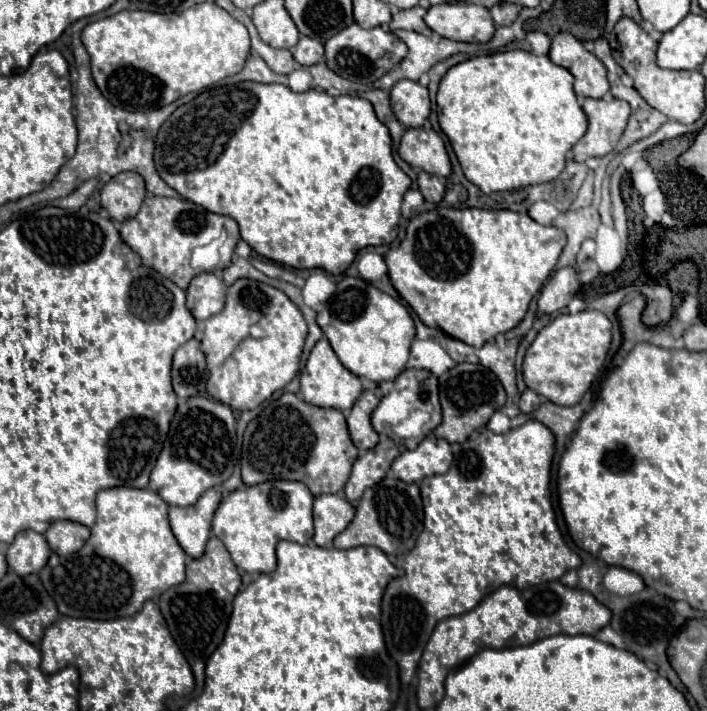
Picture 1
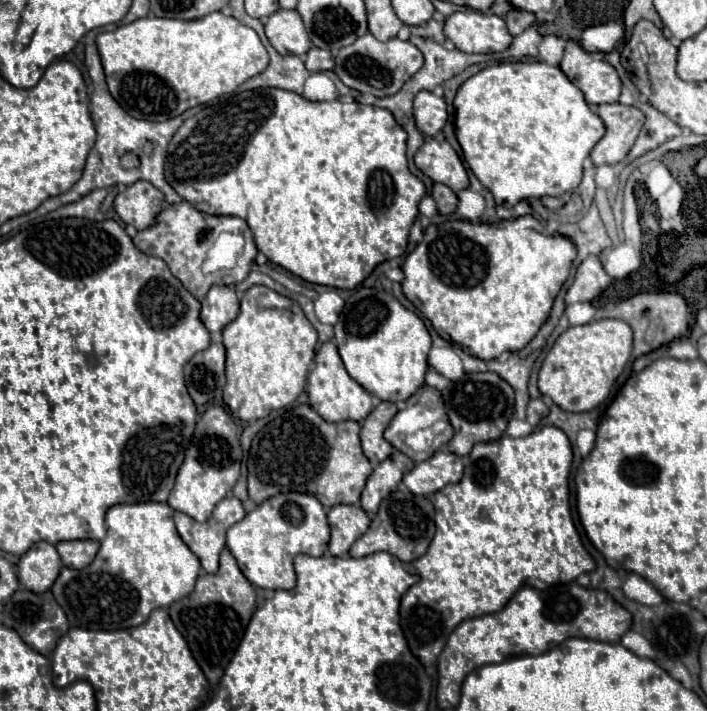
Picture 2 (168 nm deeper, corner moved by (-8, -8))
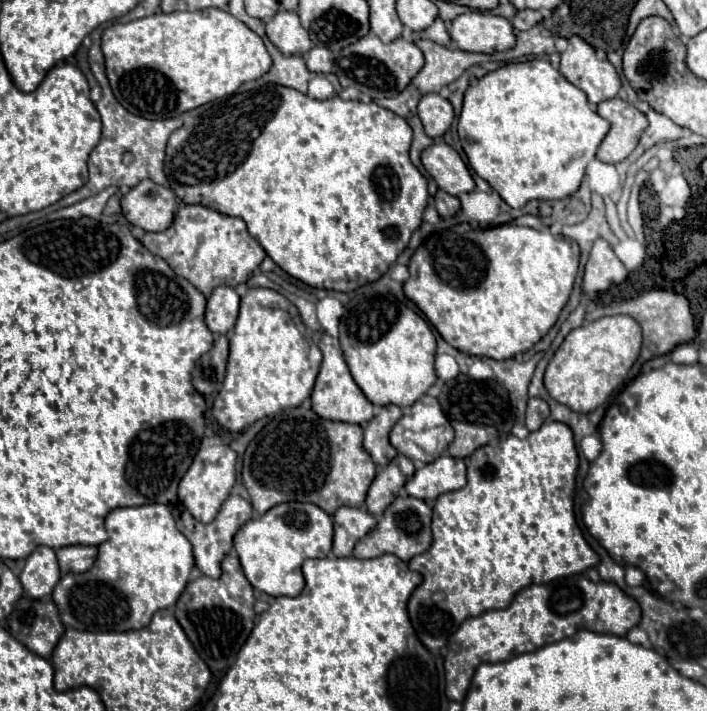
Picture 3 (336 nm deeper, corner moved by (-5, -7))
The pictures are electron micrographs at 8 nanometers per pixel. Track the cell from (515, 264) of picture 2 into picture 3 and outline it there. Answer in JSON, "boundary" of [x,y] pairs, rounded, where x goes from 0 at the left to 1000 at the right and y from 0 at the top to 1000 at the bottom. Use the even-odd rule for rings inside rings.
{"boundary":[[[653,314],[611,328],[603,333],[603,342],[586,353],[577,373],[580,390],[571,395],[571,412],[642,491],[673,502],[719,505],[747,494],[786,454],[806,418],[818,367],[820,350],[815,342],[784,333],[769,316],[755,322],[738,314],[716,314],[693,322],[668,322]]]}

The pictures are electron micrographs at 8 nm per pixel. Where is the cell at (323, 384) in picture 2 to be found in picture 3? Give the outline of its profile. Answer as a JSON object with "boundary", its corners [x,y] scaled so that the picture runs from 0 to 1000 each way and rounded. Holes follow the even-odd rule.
{"boundary":[[[447,468],[441,477],[450,485],[450,491],[455,494],[455,499],[458,499],[455,513],[453,513],[453,525],[447,530],[447,539],[444,539],[444,547],[441,547],[441,556],[438,556],[441,575],[455,589],[518,598],[529,586],[529,570],[518,561],[518,556],[501,539],[501,533],[498,533],[498,527],[492,522],[492,513],[487,508],[487,499],[484,499],[478,477],[467,474],[464,468]]]}

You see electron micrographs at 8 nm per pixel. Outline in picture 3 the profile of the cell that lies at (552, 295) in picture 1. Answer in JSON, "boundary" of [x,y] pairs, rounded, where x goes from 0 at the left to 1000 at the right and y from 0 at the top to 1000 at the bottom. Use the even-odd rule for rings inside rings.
{"boundary":[[[843,336],[829,378],[826,378],[826,395],[823,395],[823,412],[846,412],[857,409],[863,401],[874,401],[885,392],[888,381],[874,367],[868,353],[854,336]]]}

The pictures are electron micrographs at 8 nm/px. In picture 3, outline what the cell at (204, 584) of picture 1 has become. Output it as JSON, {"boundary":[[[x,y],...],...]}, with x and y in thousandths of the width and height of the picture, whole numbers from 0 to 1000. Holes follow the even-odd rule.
{"boundary":[[[325,775],[314,789],[314,809],[308,814],[283,812],[269,817],[263,831],[255,837],[246,854],[246,868],[252,871],[255,882],[263,887],[266,899],[272,902],[274,913],[280,916],[283,927],[297,938],[297,944],[317,944],[322,941],[339,910],[345,907],[348,896],[359,882],[359,831],[351,820],[337,781]]]}

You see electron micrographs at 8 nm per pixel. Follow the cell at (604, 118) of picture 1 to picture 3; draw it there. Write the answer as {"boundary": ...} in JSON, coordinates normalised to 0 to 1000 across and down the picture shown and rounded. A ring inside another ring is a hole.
{"boundary":[[[877,136],[851,142],[846,148],[846,162],[863,170],[863,184],[843,212],[843,224],[851,229],[877,229],[900,207],[908,184],[917,179],[917,167],[897,148],[880,142]]]}

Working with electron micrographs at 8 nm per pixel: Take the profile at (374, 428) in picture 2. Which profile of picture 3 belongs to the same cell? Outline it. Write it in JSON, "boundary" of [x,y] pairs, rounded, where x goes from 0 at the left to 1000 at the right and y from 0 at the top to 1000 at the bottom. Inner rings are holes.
{"boundary":[[[546,570],[537,575],[537,581],[521,592],[515,603],[515,632],[526,643],[535,660],[543,660],[552,646],[560,643],[560,632],[549,620],[549,609],[557,601],[557,595],[569,586],[566,572]]]}

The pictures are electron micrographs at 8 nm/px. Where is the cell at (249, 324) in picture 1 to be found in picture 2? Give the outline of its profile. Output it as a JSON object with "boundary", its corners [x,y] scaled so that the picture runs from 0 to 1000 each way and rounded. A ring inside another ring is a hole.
{"boundary":[[[355,402],[341,419],[341,442],[315,464],[315,484],[321,489],[321,540],[315,546],[315,565],[332,588],[352,594],[375,588],[383,577],[395,577],[417,565],[431,549],[437,515],[443,512],[446,501],[448,464],[431,447],[420,425],[392,414],[378,402]]]}

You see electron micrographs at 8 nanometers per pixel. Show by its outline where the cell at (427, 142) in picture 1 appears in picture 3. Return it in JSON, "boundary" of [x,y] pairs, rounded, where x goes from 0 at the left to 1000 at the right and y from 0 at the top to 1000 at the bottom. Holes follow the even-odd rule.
{"boundary":[[[614,201],[594,218],[600,238],[620,257],[620,263],[636,274],[662,271],[670,266],[662,235],[653,221],[634,201]]]}

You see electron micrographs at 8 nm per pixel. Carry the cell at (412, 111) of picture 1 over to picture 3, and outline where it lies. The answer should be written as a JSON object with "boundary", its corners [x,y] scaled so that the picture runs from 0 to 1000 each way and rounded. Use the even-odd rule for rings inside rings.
{"boundary":[[[605,131],[591,145],[591,165],[594,165],[605,193],[622,193],[639,176],[642,153],[634,139],[628,139],[617,131]]]}

